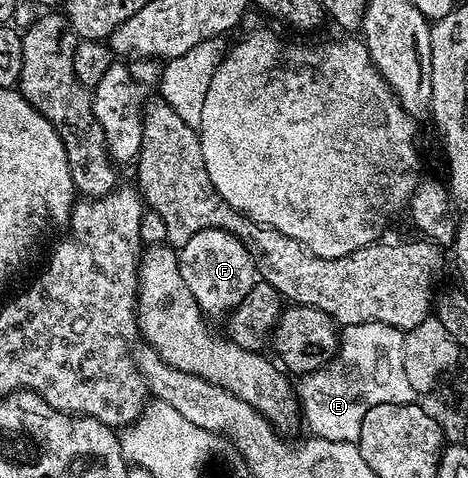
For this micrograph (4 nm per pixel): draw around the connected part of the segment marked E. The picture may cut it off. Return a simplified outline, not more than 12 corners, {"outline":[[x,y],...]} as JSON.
{"outline":[[347,325],[302,377],[314,437],[358,443],[379,404],[412,405],[404,331]]}

